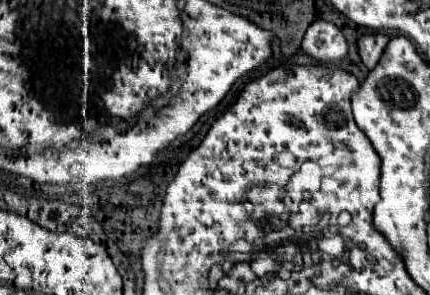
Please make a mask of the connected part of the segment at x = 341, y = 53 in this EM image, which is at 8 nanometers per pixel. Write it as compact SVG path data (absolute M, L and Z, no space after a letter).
M323 19L315 21L303 39L303 51L321 63L339 63L347 57L347 49L343 33Z

